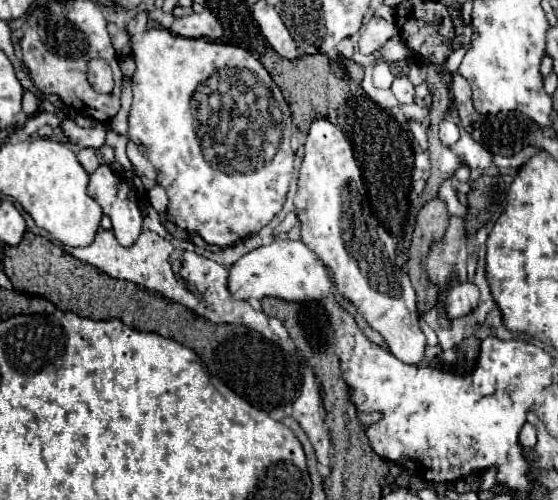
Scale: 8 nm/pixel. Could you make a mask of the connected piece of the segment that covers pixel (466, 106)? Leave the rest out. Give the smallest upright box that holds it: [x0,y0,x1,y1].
[452,74,542,156]

